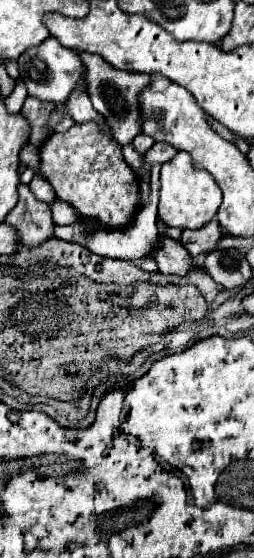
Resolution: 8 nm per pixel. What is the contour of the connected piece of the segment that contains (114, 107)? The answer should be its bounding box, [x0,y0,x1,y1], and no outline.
[80,54,150,144]

